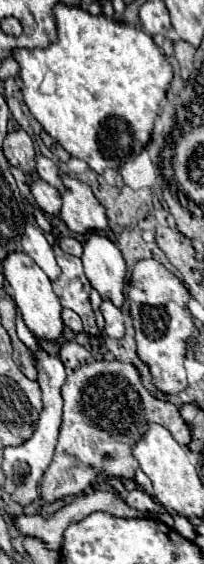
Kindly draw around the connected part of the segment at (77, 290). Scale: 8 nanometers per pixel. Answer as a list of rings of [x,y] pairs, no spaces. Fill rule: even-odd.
[[[58,243],[54,245],[54,253],[56,253],[56,261],[62,269],[62,275],[52,283],[54,285],[54,293],[60,299],[62,307],[68,307],[72,311],[76,311],[82,317],[84,323],[84,331],[92,337],[96,337],[100,333],[96,319],[94,319],[94,309],[90,305],[90,281],[84,275],[82,269],[82,261],[74,255],[64,253]]]

